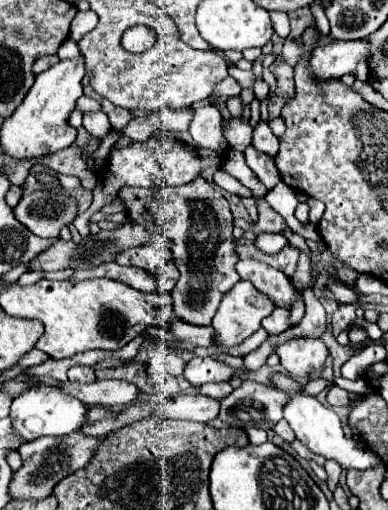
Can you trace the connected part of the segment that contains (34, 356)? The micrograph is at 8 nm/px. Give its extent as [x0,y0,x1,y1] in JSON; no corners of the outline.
[17,348,47,366]

